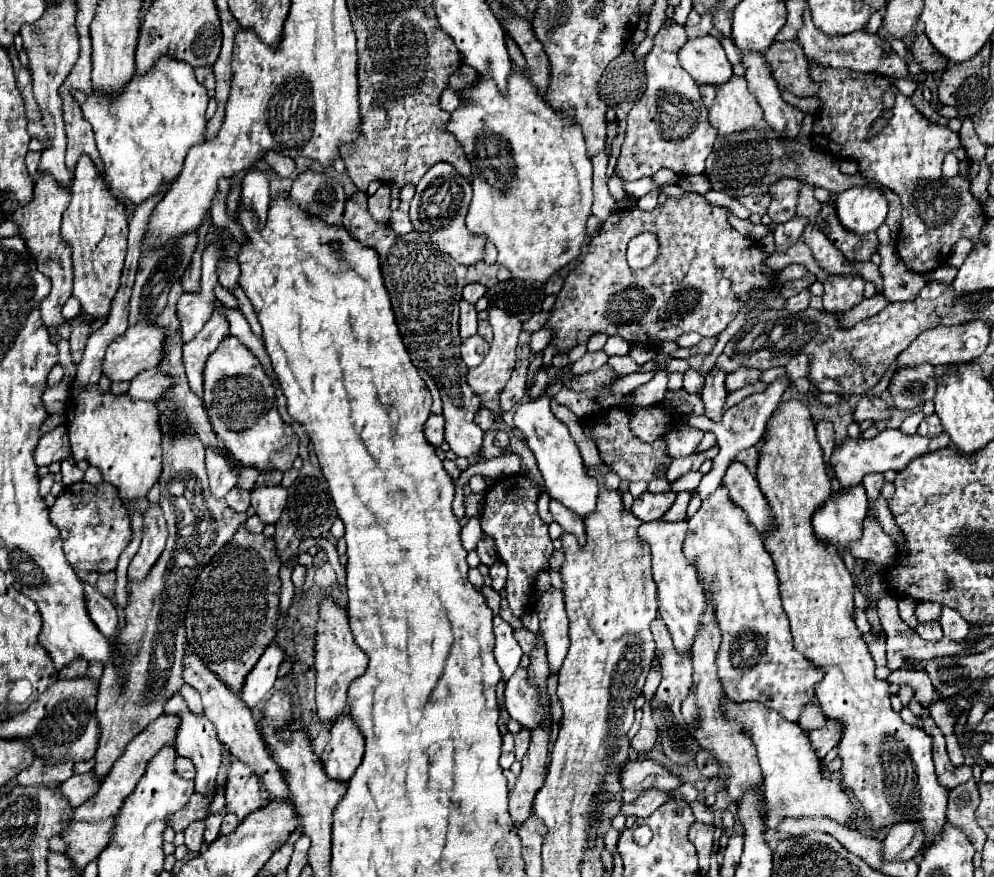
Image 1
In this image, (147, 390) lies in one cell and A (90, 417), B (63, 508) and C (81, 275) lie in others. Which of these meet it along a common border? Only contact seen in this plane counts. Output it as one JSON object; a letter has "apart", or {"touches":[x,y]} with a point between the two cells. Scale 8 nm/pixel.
{"A":{"touches":[138,400]},"B":"apart","C":"apart"}

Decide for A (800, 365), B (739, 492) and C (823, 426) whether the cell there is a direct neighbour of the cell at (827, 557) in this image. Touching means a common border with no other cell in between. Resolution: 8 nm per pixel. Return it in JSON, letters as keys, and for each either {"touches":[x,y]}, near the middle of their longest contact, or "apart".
{"A":"apart","B":{"touches":[767,503]},"C":{"touches":[819,443]}}

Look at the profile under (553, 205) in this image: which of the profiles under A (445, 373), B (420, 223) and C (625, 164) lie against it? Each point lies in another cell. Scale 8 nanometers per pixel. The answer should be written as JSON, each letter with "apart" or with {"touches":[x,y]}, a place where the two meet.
{"A":{"touches":[506,268]},"B":{"touches":[467,212]},"C":"apart"}

